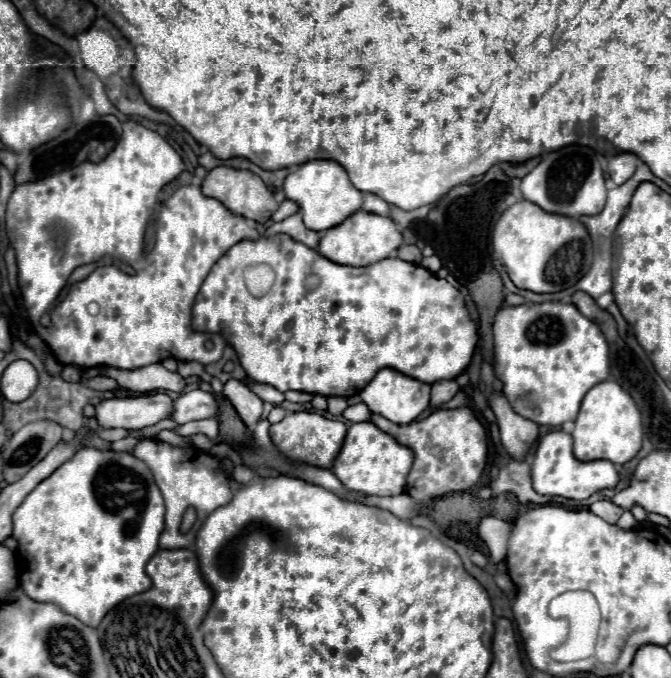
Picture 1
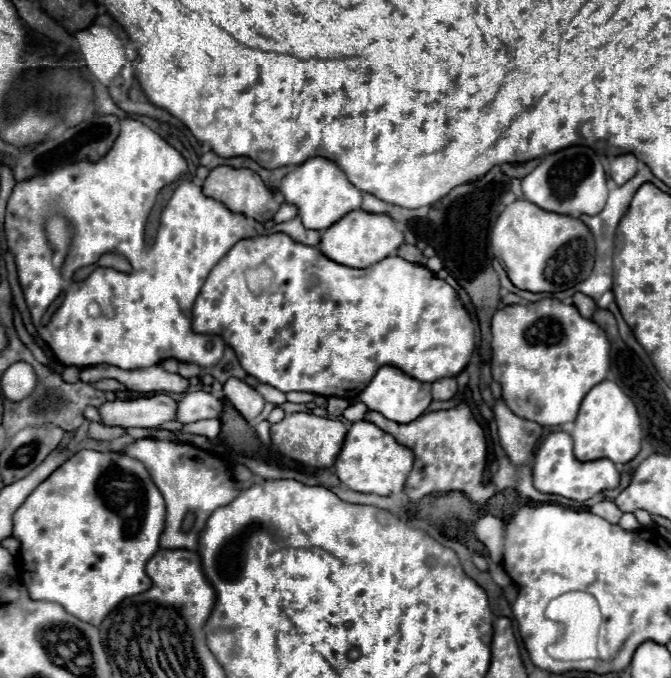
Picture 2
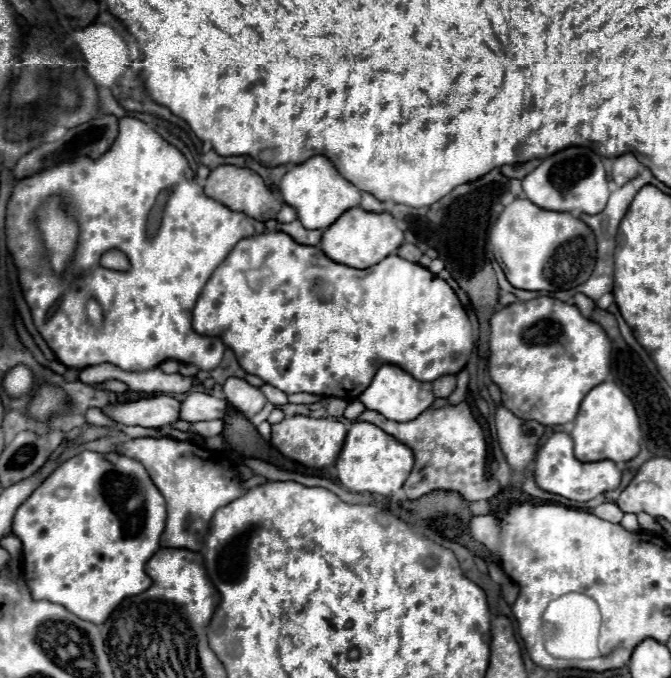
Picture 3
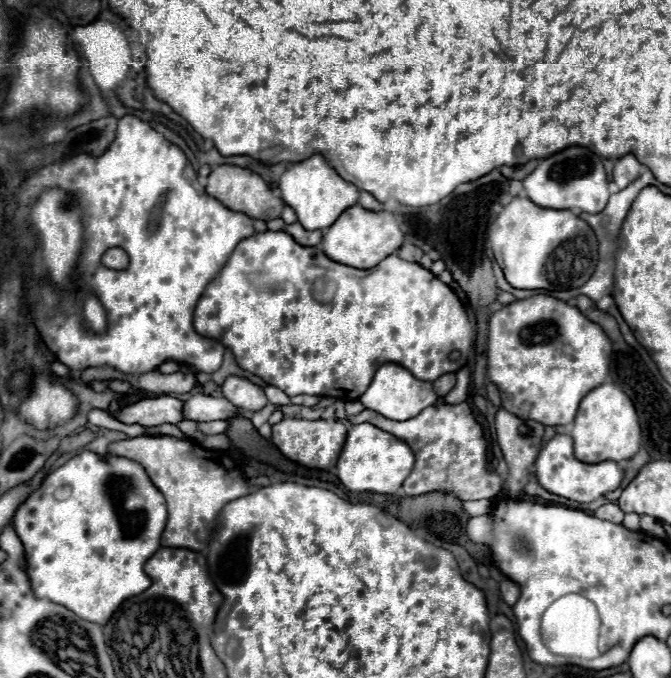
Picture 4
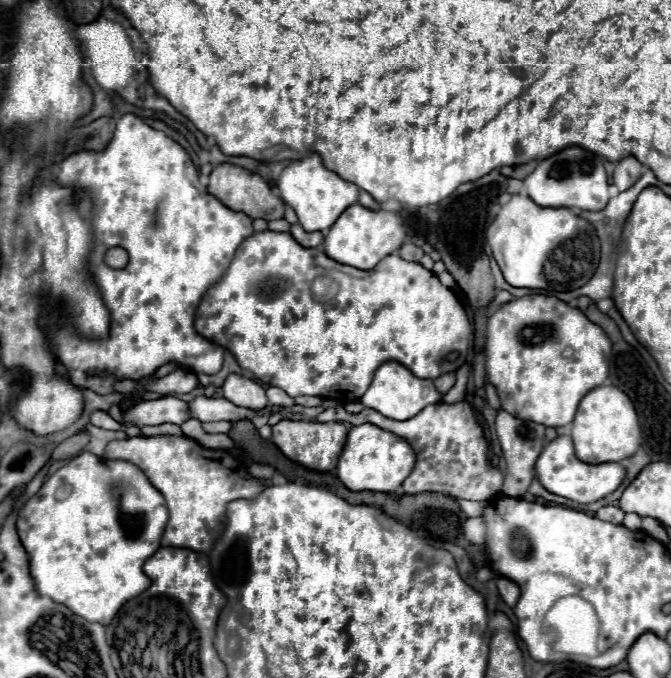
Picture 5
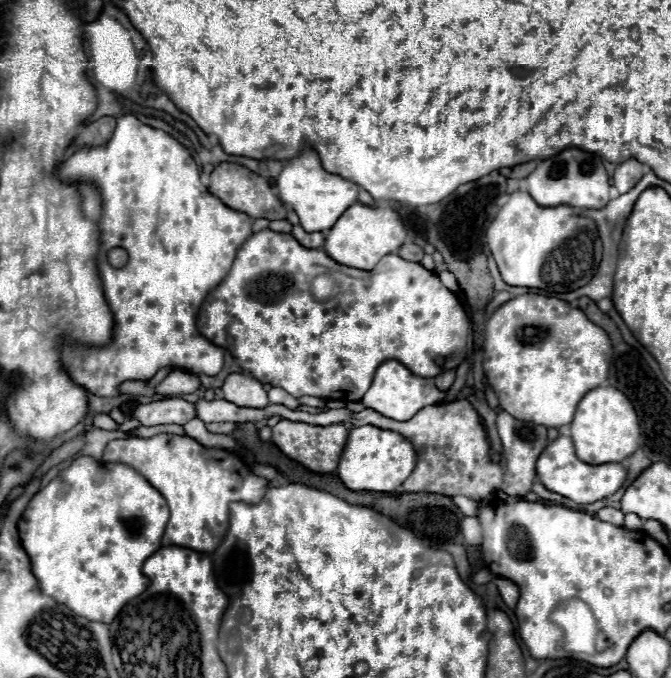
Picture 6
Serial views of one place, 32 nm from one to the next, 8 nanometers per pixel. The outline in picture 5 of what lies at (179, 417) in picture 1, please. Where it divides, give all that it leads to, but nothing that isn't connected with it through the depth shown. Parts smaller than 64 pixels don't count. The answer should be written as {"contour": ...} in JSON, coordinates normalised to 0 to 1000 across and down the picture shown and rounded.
{"contour":[[[292,584],[289,590],[283,590],[280,605],[283,605],[283,617],[292,617],[298,622],[376,619],[385,611],[382,605],[355,602],[334,587],[307,587],[307,584]]]}

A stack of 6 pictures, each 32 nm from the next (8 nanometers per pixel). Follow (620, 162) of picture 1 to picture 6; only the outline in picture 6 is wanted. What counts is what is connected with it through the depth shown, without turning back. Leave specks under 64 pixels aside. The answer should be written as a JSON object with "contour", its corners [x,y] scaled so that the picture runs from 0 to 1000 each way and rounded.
{"contour":[[[939,233],[939,236],[933,236],[933,239],[927,239],[927,242],[918,245],[918,254],[915,254],[915,260],[912,260],[915,274],[918,274],[924,283],[936,283],[936,280],[945,277],[945,271],[960,260],[960,254],[963,254],[963,245],[954,242],[951,236]]]}

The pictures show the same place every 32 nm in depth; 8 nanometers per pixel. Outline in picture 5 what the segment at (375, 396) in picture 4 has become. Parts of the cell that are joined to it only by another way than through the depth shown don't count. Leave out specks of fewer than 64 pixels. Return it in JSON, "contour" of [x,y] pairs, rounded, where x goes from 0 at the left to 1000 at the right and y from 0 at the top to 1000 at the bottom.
{"contour":[[[575,534],[569,537],[560,552],[557,552],[557,560],[551,566],[551,572],[542,578],[542,584],[537,587],[537,593],[545,599],[545,602],[554,602],[560,608],[566,608],[569,614],[575,617],[584,617],[584,619],[611,619],[617,617],[629,602],[641,599],[641,596],[653,596],[659,590],[659,581],[650,578],[644,560],[629,560],[629,558],[620,558],[611,546],[605,546],[602,540],[596,540],[593,534]]]}

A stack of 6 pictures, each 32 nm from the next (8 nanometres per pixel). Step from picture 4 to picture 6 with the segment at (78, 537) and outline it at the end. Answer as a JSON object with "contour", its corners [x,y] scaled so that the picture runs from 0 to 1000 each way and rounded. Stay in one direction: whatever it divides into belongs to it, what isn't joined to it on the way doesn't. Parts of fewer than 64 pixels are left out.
{"contour":[[[119,673],[45,737],[27,767],[27,785],[63,876],[134,917],[164,920],[188,885],[209,879],[224,864],[224,855],[212,847],[212,835],[238,808],[250,764],[247,737],[206,693],[182,681],[146,684],[137,673]]]}

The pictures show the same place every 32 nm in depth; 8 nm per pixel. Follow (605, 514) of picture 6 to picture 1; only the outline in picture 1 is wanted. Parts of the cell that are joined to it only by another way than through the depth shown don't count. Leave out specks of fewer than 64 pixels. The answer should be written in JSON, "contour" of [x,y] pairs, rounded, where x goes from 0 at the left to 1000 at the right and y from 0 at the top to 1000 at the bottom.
{"contour":[[[897,737],[897,740],[882,743],[882,746],[879,746],[879,755],[888,758],[888,761],[894,761],[894,764],[900,764],[900,767],[909,770],[909,773],[918,773],[918,767],[927,761],[930,749],[918,746],[918,743],[909,740],[909,737]]]}

